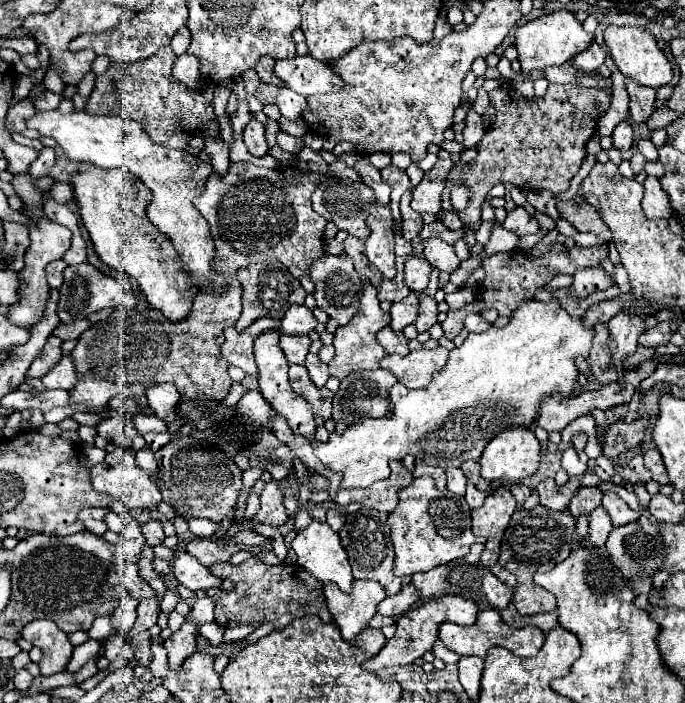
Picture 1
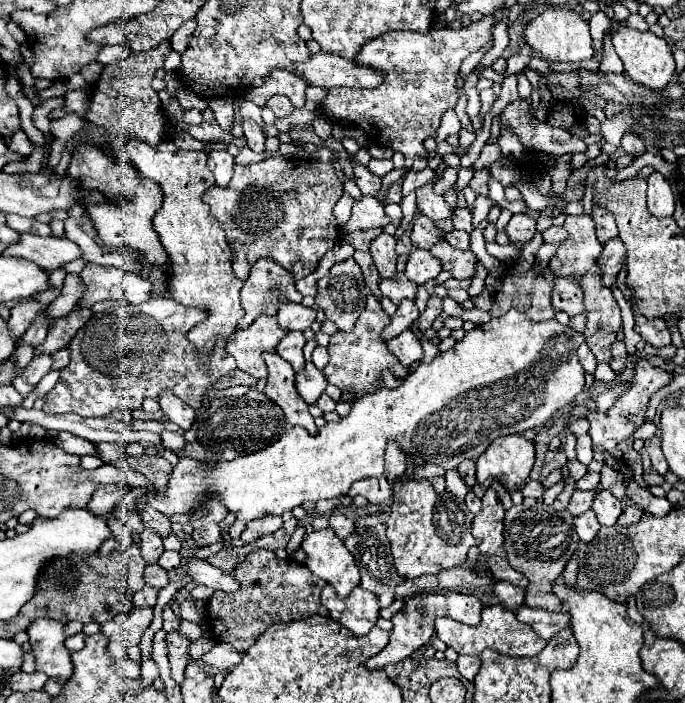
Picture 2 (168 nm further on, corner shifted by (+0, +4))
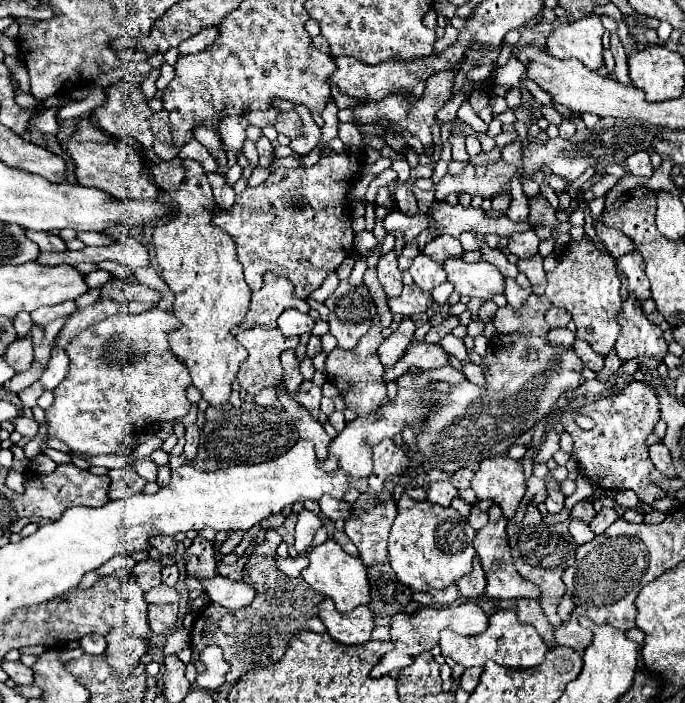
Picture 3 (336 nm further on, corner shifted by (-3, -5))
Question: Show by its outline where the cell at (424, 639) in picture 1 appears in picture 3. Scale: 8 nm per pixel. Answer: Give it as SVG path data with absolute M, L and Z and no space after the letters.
M465 602L465 604L457 604L457 606L445 606L445 608L421 608L415 614L405 614L405 612L395 614L393 622L391 622L391 642L395 644L395 648L379 660L379 664L371 670L371 676L379 678L379 676L385 676L385 674L391 674L395 670L403 670L403 668L411 666L413 660L421 652L427 652L433 646L437 646L439 632L443 628L451 628L463 636L475 636L475 634L481 634L487 630L487 616L473 602Z

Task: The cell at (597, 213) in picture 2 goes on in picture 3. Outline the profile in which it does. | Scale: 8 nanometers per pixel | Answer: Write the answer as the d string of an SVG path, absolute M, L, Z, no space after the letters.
M597 222L597 224L595 224L595 232L597 232L601 244L607 248L607 252L609 252L613 258L619 258L619 256L635 250L635 248L633 248L633 242L631 242L621 230L615 230L615 228L605 226L603 222Z

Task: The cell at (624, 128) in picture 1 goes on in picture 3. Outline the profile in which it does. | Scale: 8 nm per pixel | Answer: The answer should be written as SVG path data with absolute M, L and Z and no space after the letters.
M635 152L627 158L627 170L629 174L633 176L643 176L643 178L649 178L653 174L653 166L651 166L651 160L649 160L649 154L647 152Z

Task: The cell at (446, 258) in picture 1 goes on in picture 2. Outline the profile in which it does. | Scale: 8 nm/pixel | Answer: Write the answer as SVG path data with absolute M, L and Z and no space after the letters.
M448 241L436 243L430 253L440 259L442 267L452 273L454 279L472 279L476 275L476 255L472 251L458 251Z

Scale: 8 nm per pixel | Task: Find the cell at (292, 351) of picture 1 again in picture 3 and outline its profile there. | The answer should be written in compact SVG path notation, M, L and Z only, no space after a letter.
M287 350L281 354L281 364L283 364L283 380L289 392L295 392L299 384L303 382L303 376L299 372L299 358L295 350Z

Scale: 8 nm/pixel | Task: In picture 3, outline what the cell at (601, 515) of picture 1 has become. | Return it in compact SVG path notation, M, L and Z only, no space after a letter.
M571 520L569 532L571 532L571 536L575 538L575 542L577 542L579 546L585 544L585 542L591 542L591 540L595 538L593 530L589 528L589 524L587 524L587 522L581 522L581 520Z

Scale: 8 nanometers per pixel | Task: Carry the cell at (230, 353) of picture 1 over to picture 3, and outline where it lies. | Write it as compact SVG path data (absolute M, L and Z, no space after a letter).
M253 328L237 334L237 340L249 352L247 360L241 364L237 372L237 380L241 388L249 394L257 394L261 388L277 386L281 376L281 352L293 350L299 346L299 338L285 338L277 328Z

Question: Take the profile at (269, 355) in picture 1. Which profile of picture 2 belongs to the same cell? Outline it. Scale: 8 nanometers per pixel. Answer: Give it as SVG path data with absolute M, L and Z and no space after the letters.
M264 353L264 361L268 365L268 385L264 393L282 407L290 425L300 425L310 435L316 435L318 427L314 423L314 417L308 413L306 401L300 399L294 387L294 371L288 367L288 361L280 359L276 353Z

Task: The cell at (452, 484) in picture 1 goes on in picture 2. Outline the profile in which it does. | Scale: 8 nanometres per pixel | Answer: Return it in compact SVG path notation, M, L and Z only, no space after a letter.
M456 469L446 471L446 487L448 487L448 491L450 491L452 495L456 495L458 499L464 499L464 495L470 491L470 489L464 485L464 481L462 481L462 477L460 477L460 473L458 473Z

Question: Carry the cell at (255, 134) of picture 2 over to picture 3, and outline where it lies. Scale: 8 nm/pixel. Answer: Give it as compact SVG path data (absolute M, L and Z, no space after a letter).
M261 136L255 142L255 146L257 146L257 152L259 152L259 166L269 166L271 160L273 160L273 146L271 146L271 142L265 136Z

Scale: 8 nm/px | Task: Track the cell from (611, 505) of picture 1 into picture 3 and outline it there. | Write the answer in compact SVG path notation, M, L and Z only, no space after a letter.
M603 506L603 510L601 512L597 512L597 516L591 520L591 530L595 532L595 534L603 534L615 520L619 518L619 514L617 514L617 510L615 508L609 508L609 506Z

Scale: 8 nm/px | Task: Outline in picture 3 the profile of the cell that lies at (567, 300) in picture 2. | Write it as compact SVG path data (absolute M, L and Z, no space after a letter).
M551 306L547 310L547 314L545 314L545 320L547 320L547 324L551 328L563 328L563 326L569 324L571 316L569 316L569 312L563 306Z

